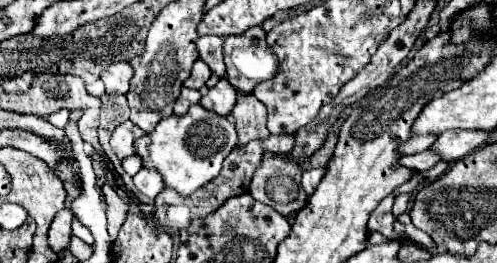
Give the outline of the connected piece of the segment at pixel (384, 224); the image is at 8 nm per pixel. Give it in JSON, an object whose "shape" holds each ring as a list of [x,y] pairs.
{"shape":[[[391,194],[391,196],[387,196],[387,198],[379,204],[377,210],[373,210],[373,214],[371,214],[371,218],[369,218],[369,226],[367,226],[369,232],[373,232],[373,230],[375,230],[375,232],[381,232],[383,236],[387,236],[387,238],[391,238],[391,240],[395,240],[395,238],[405,238],[405,234],[397,234],[397,232],[393,230],[393,222],[395,222],[395,218],[393,218],[393,214],[391,214],[393,200],[395,200],[395,196]]]}

